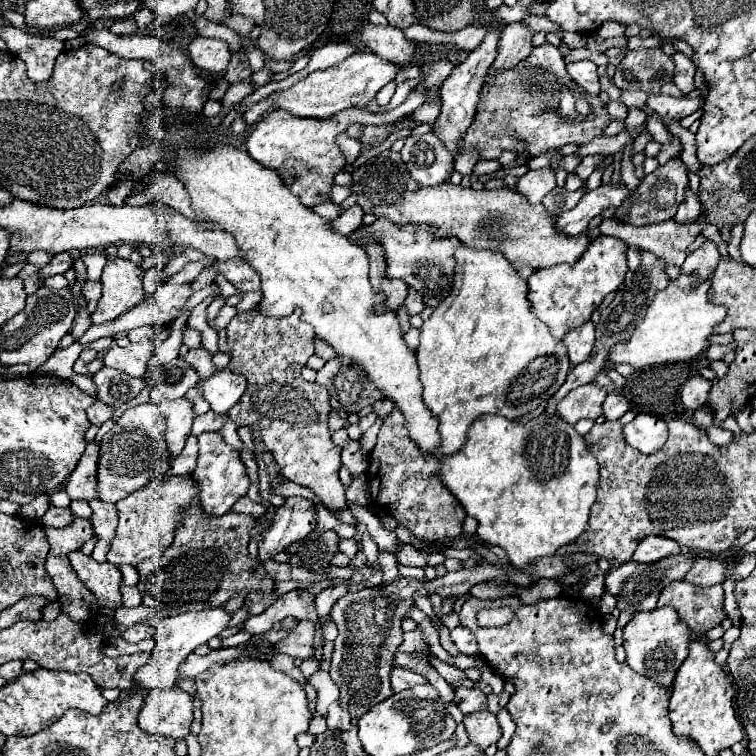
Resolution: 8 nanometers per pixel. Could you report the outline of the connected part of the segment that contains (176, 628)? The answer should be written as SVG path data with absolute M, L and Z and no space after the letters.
M216 607L216 609L208 609L208 611L200 611L200 613L182 613L176 617L164 617L154 625L154 649L150 655L150 661L140 667L134 673L134 687L130 691L122 691L120 699L126 699L128 695L136 693L136 691L150 691L150 689L170 689L176 685L178 679L178 667L182 665L182 661L198 647L208 643L208 639L216 637L220 631L224 631L228 627L230 615L224 611L224 607Z

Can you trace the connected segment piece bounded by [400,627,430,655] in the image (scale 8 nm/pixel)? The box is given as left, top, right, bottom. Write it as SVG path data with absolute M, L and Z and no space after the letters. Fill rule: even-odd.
M418 627L416 631L404 633L404 641L402 641L402 645L400 645L400 651L406 651L406 653L424 651L426 655L430 655L430 651L428 651L428 645L424 643L424 635L422 635L422 629L420 629L420 627Z

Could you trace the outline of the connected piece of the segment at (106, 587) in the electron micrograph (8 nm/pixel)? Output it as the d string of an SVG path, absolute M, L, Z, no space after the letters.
M72 551L68 557L80 581L84 581L84 585L96 595L100 607L116 610L122 605L120 597L122 575L116 565L112 563L100 565L92 557L86 557L82 551Z

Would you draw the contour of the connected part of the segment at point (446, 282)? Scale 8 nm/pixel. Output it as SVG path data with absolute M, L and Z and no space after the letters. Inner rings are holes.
M378 217L372 225L360 229L362 235L376 235L386 249L386 275L394 279L404 279L414 287L428 307L436 307L444 295L452 289L454 275L454 249L458 247L456 237L436 237L430 227L418 225L396 225L384 217Z

